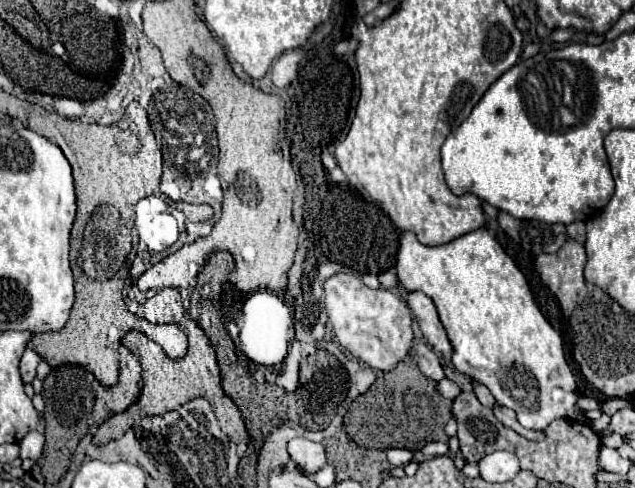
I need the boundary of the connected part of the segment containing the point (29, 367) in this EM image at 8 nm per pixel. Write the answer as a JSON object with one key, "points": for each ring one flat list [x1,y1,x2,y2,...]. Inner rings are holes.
{"points":[[25,349,23,357,21,357,21,377,23,377,23,383,31,383,35,379,35,369,37,369,37,363,39,363,39,355,31,349]]}

